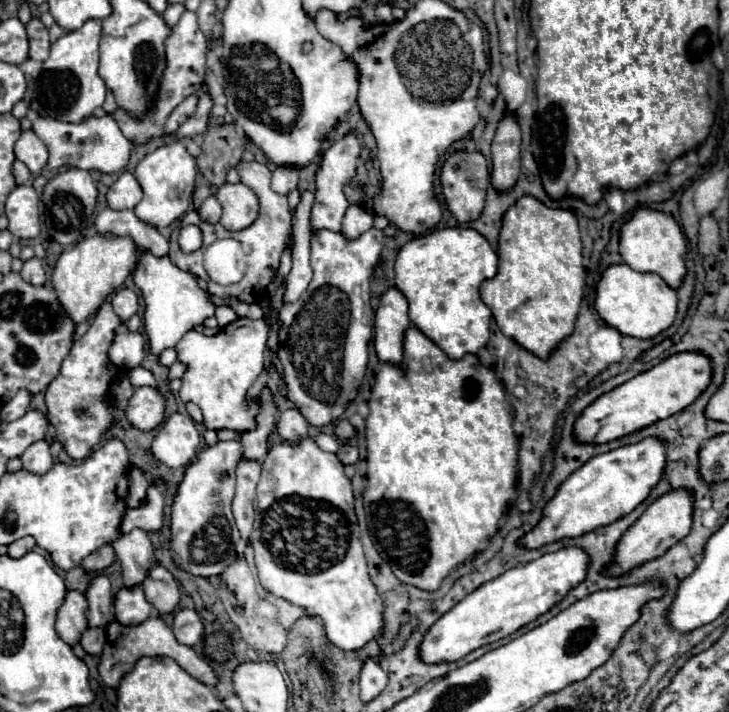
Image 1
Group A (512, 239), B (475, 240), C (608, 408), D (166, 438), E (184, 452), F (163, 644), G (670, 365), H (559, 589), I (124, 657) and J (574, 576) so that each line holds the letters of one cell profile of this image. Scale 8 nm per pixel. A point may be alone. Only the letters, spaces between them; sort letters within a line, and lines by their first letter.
A
B
C G
D E
F I
H J

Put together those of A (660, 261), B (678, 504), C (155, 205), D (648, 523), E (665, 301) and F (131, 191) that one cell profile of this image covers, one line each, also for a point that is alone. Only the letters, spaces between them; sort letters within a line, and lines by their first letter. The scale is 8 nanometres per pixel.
A
B D
C
E
F

